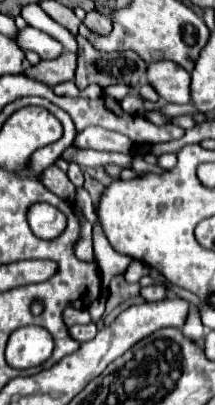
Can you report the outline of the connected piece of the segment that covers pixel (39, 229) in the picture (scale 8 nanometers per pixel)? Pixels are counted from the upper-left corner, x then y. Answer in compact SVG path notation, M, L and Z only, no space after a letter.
M37 202L27 212L27 222L29 222L33 234L43 240L57 238L65 228L65 216L51 204L45 204L41 210L39 210L39 206L41 206L41 202Z

